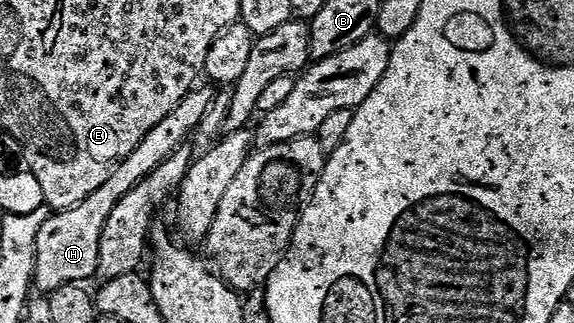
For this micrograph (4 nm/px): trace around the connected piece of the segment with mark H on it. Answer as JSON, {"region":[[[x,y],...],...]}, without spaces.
{"region":[[[195,88],[178,104],[176,111],[172,111],[172,115],[156,123],[156,127],[152,127],[152,131],[140,139],[140,147],[136,147],[128,159],[118,164],[104,187],[96,187],[96,191],[92,191],[84,203],[55,212],[44,223],[44,227],[40,227],[40,235],[36,235],[34,285],[41,292],[49,295],[65,285],[89,282],[89,277],[93,278],[97,274],[100,234],[104,231],[104,223],[108,223],[108,215],[112,215],[112,207],[116,207],[116,203],[120,203],[120,199],[124,199],[124,195],[128,195],[136,183],[152,175],[152,171],[156,171],[156,167],[160,167],[160,163],[164,163],[181,145],[187,144],[191,140],[189,137],[193,138],[197,134],[200,119],[204,119],[204,111],[208,111],[216,96],[213,88],[202,88]]]}

